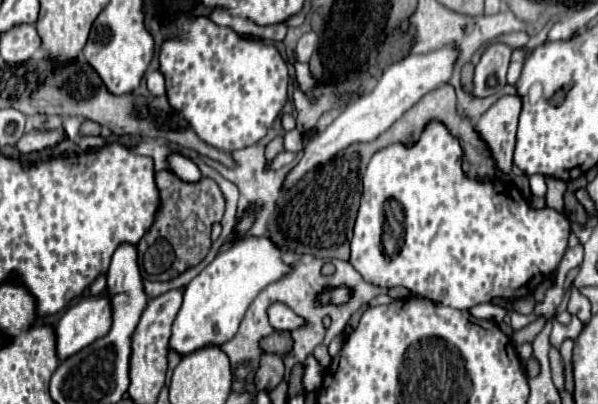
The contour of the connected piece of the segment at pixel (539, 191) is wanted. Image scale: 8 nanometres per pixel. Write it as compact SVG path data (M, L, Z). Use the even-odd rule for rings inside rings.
M535 174L535 176L529 178L529 182L531 182L531 194L533 194L533 196L545 196L547 186L545 186L545 178L543 178L543 176Z

